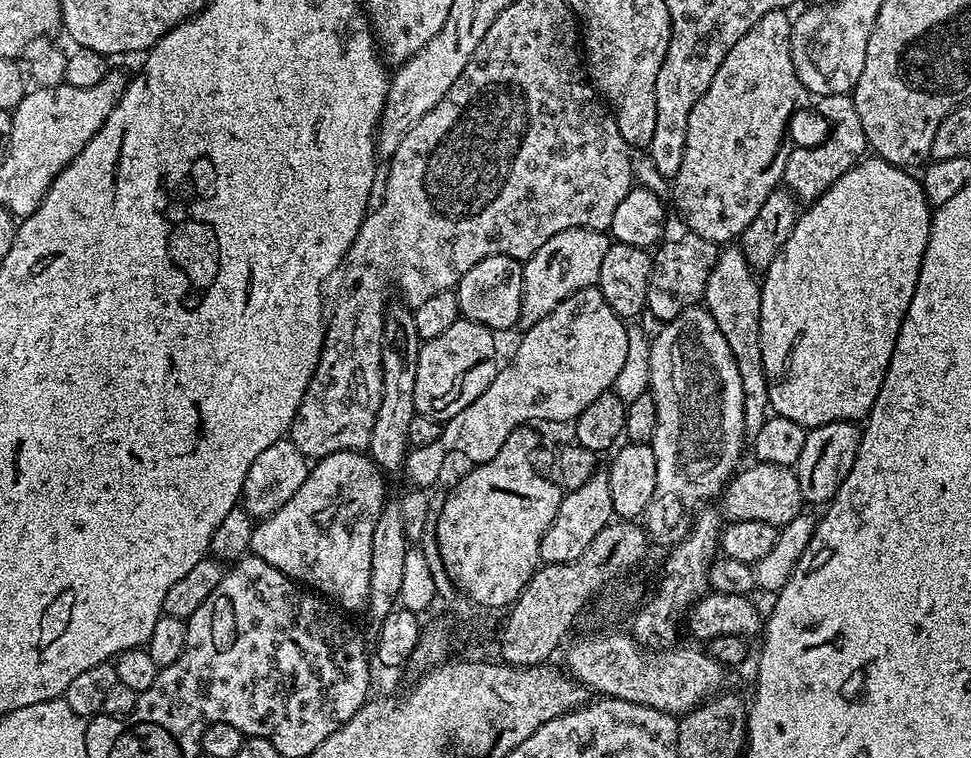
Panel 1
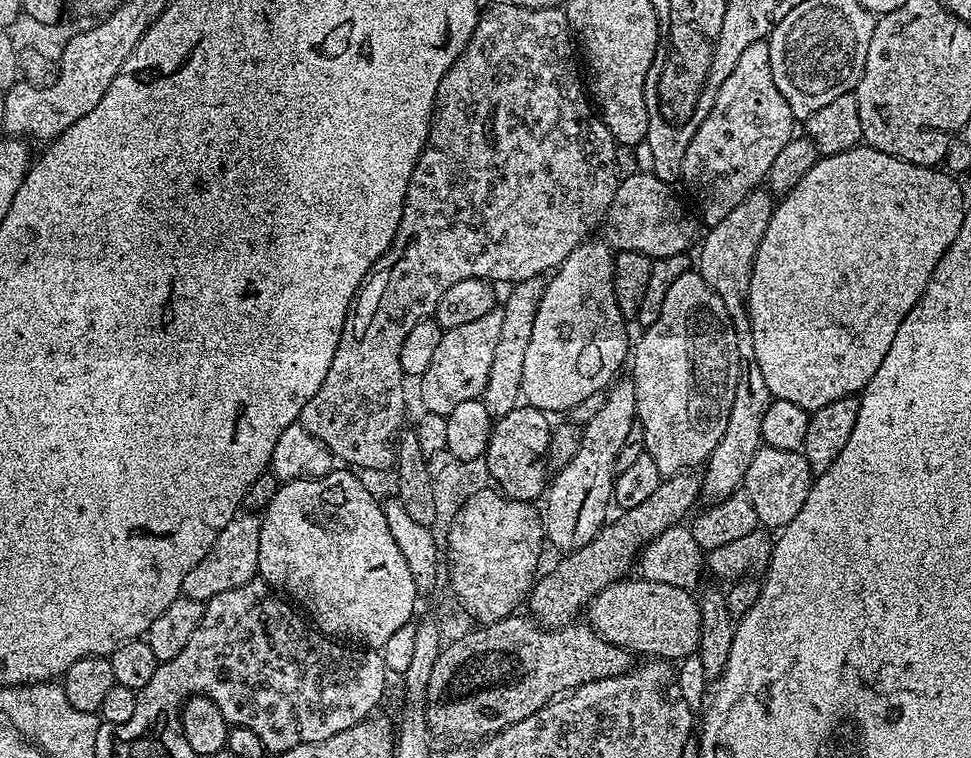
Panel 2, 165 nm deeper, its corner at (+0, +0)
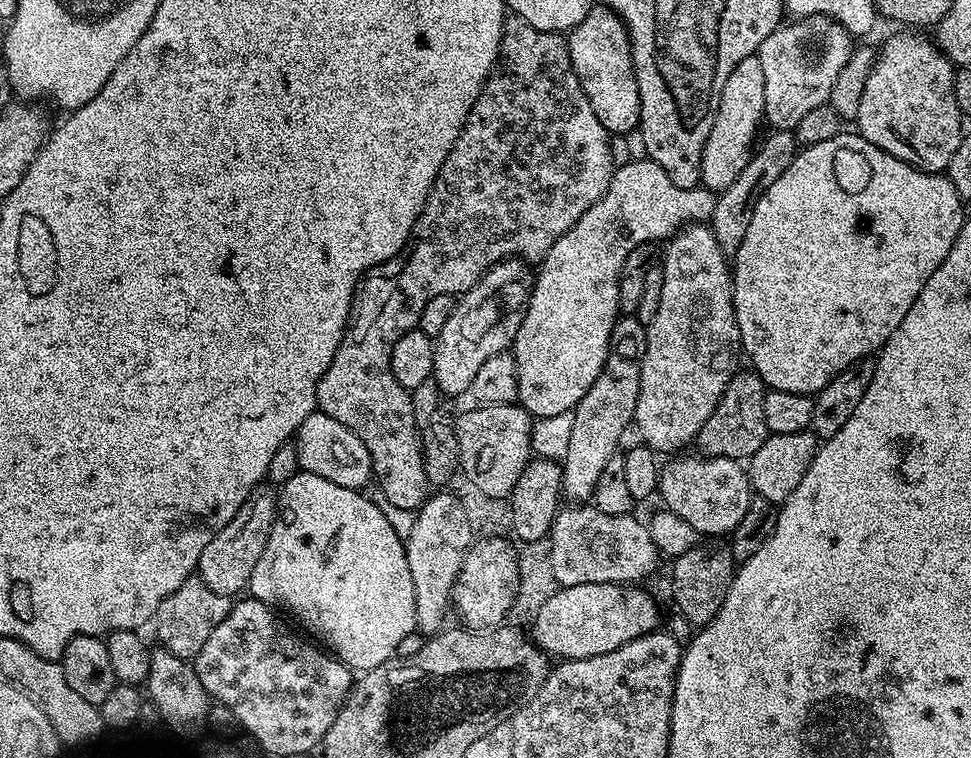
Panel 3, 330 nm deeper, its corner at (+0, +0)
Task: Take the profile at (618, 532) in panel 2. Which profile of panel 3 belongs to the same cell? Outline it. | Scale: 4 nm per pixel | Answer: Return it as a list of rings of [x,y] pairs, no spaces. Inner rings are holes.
[[[737,371],[730,378],[728,389],[720,395],[718,406],[714,406],[714,414],[706,418],[702,430],[696,435],[695,447],[700,447],[697,449],[705,456],[721,456],[741,462],[747,461],[770,435],[766,426],[765,391],[766,385],[757,372]]]

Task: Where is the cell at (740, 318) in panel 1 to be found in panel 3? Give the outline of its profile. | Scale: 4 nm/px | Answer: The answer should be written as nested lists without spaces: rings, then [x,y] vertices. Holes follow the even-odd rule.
[[[772,130],[769,133],[768,137],[765,135],[759,141],[752,153],[752,160],[746,162],[746,170],[742,170],[742,174],[738,174],[738,178],[734,178],[734,182],[730,182],[730,186],[716,197],[710,227],[714,238],[718,238],[718,246],[722,246],[726,254],[734,254],[738,246],[742,246],[742,238],[746,238],[746,226],[750,226],[750,214],[754,214],[758,198],[762,198],[762,194],[774,186],[778,174],[790,166],[798,151],[795,135],[791,131]]]

